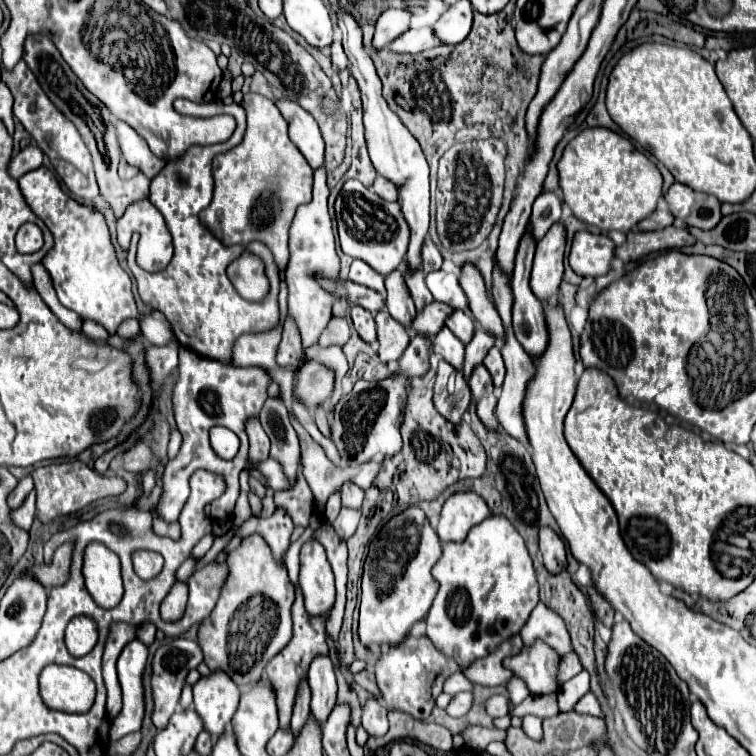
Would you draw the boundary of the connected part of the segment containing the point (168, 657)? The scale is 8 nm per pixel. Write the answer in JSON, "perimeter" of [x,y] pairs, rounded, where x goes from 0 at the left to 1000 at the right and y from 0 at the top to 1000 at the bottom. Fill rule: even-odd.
{"perimeter":[[[230,844],[225,852],[214,852],[209,857],[209,862],[204,865],[204,873],[201,873],[201,886],[204,886],[204,892],[201,892],[201,913],[204,913],[201,955],[209,966],[214,966],[225,955],[228,944],[233,942],[246,892],[251,886],[262,884],[262,878],[267,878],[267,876],[270,876],[267,857],[262,854],[262,849],[254,849],[254,847],[246,847],[246,844]]]}

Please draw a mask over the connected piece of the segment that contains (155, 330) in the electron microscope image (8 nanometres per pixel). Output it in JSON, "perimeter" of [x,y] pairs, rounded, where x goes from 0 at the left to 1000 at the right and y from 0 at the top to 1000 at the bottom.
{"perimeter":[[[201,413],[198,421],[188,423],[188,439],[190,439],[190,450],[204,458],[217,458],[225,455],[225,450],[230,450],[225,426],[217,421],[217,415],[209,413]]]}

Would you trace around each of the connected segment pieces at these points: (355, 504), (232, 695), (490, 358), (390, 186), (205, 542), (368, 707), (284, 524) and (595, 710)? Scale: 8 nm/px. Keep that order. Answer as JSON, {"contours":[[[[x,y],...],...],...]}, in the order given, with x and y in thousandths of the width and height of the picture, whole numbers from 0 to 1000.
{"contours":[[[[455,638],[452,646],[452,669],[460,669],[460,672],[476,672],[479,661],[481,661],[481,648],[466,638]]],[[[280,889],[257,905],[257,939],[270,955],[270,966],[288,979],[315,934],[317,913],[302,892]]],[[[651,458],[651,460],[648,460],[648,466],[646,466],[643,474],[640,474],[640,484],[643,484],[646,492],[651,495],[653,511],[661,513],[664,505],[667,505],[667,497],[669,497],[669,487],[667,487],[667,476],[664,476],[664,468],[661,468],[659,458]]],[[[505,233],[497,235],[497,241],[495,241],[495,254],[497,254],[503,262],[513,265],[513,267],[524,267],[524,265],[526,265],[526,246],[524,246],[521,241],[505,235]]],[[[274,706],[270,709],[262,720],[255,725],[253,730],[253,737],[266,738],[274,729],[279,725],[283,717],[283,709],[280,706]]],[[[489,923],[489,926],[481,931],[479,963],[487,968],[487,974],[508,974],[511,966],[513,966],[511,939],[508,939],[508,934],[505,934],[497,923]]],[[[365,672],[357,685],[333,685],[315,698],[315,706],[347,706],[360,725],[360,733],[368,743],[376,743],[378,730],[384,725],[384,706],[386,706],[386,688],[376,672]]],[[[783,915],[772,918],[772,921],[770,921],[770,923],[767,923],[765,929],[762,929],[759,939],[762,939],[762,942],[772,942],[772,944],[786,944],[786,947],[796,947],[794,931],[791,931],[791,926],[788,926],[788,921],[786,921]]]]}

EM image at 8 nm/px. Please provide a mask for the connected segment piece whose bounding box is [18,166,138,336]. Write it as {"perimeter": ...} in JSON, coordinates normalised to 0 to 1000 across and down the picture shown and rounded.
{"perimeter":[[[58,220],[32,230],[24,243],[37,272],[71,312],[71,325],[58,339],[56,349],[69,365],[79,399],[106,415],[106,421],[119,421],[135,429],[146,444],[153,442],[161,423],[172,418],[183,421],[180,399],[175,392],[175,373],[153,341],[153,328],[148,325],[138,283],[90,259],[79,249],[71,228]]]}

